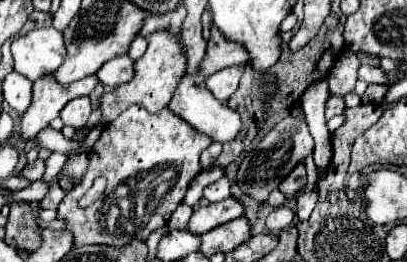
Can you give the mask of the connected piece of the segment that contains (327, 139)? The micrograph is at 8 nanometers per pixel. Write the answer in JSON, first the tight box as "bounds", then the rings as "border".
{"bounds":[301,79,333,167],"border":[[[327,79],[315,81],[315,85],[311,85],[311,89],[307,89],[307,93],[303,93],[303,97],[301,97],[305,123],[307,123],[309,131],[313,133],[315,145],[319,145],[319,149],[323,149],[323,151],[313,151],[317,167],[321,167],[321,165],[327,167],[331,163],[331,155],[333,155],[331,133],[325,125],[325,105],[327,105],[329,97],[331,97],[331,91],[329,91]]]}

